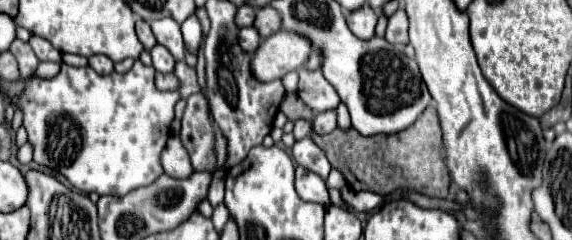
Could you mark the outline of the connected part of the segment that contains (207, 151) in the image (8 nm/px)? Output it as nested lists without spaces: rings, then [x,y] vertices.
[[[197,92],[187,98],[187,108],[181,118],[181,144],[191,158],[191,166],[195,172],[209,172],[217,170],[217,156],[215,156],[215,132],[209,122],[209,108],[207,98]]]

